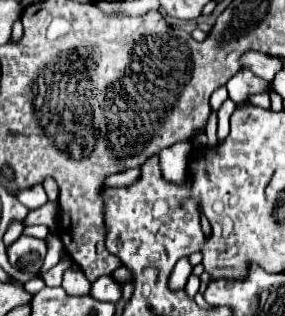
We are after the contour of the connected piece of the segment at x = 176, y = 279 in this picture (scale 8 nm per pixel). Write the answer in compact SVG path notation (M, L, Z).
M181 258L175 268L171 270L171 276L169 276L169 288L171 290L183 290L185 284L187 284L187 278L191 276L191 270L193 266L189 264L187 258Z

